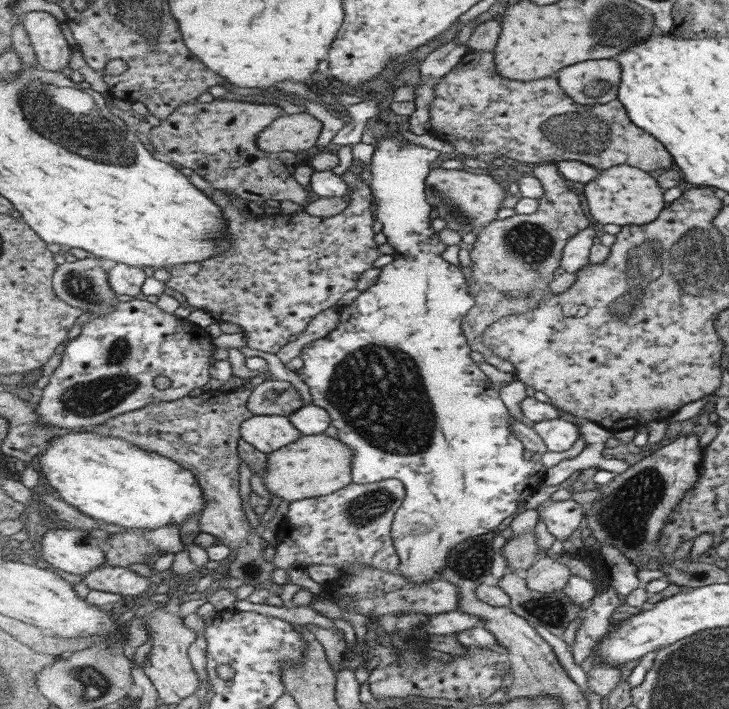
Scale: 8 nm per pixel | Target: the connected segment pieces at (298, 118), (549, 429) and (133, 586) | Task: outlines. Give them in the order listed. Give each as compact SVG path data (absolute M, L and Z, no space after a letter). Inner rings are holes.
M312 114L286 115L266 128L259 136L258 144L262 150L272 153L299 153L304 155L316 151L316 142L324 130L322 120Z
M561 418L535 423L534 427L552 452L572 450L572 446L580 440L582 434L580 427L576 423Z
M106 564L84 576L83 582L93 590L107 591L140 598L151 589L148 577L141 576L128 567Z

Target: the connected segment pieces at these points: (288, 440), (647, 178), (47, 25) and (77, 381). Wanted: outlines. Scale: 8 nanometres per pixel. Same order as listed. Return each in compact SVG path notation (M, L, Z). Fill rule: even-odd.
M254 415L242 428L243 439L264 453L293 445L304 436L286 415Z
M620 165L603 171L602 178L585 186L585 194L593 216L603 224L618 224L621 227L644 226L656 221L664 209L662 188L656 184L655 173L636 166Z
M32 11L23 17L41 66L53 72L68 68L72 47L66 40L60 20L44 11Z
M134 299L116 305L114 311L92 317L88 323L68 341L61 365L50 376L50 383L43 389L43 399L38 405L38 414L46 426L58 426L75 430L106 424L108 420L140 410L154 402L174 402L190 396L192 390L204 388L213 377L210 356L216 352L214 337L196 323L170 314L158 303ZM158 376L172 380L171 387L160 390L156 386Z

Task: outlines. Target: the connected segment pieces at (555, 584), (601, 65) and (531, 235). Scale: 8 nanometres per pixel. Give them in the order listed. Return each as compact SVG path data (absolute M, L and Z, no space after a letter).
M548 556L539 561L527 573L529 588L546 594L565 590L572 577L570 566Z
M617 59L582 62L560 74L562 88L584 105L608 104L619 99L622 72Z
M558 163L536 166L533 174L545 189L540 209L534 214L517 213L490 223L478 232L470 252L473 266L467 271L468 280L474 297L477 297L477 305L470 312L470 318L466 318L466 322L470 322L466 326L466 334L470 334L470 345L474 351L482 353L486 361L506 372L517 372L516 365L496 356L481 337L504 317L534 311L544 301L544 292L551 290L554 279L558 277L556 272L563 267L564 253L570 240L592 226L582 204L582 196L568 186L558 169Z

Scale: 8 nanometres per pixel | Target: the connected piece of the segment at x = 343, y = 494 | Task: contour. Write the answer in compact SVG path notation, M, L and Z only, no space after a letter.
M386 480L372 484L347 486L328 496L292 502L278 532L280 548L276 564L282 570L309 565L336 565L339 569L365 564L378 569L398 571L403 561L393 538L393 525L407 496L402 480Z

